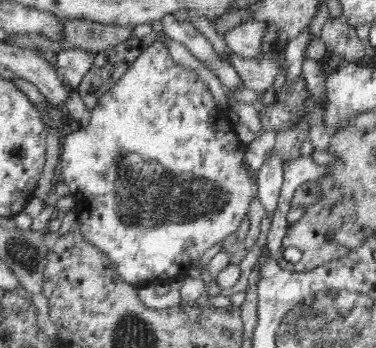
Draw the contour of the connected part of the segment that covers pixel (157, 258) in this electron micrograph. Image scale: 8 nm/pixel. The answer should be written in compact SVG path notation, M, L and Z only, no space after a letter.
M154 41L142 52L111 90L99 98L97 106L91 112L87 126L80 126L66 136L63 152L60 152L61 162L58 165L61 166L64 184L76 201L75 212L79 216L81 234L87 242L100 248L100 251L109 257L123 281L135 287L170 282L183 270L189 272L207 248L219 244L239 228L250 210L251 202L258 196L258 173L250 172L244 165L246 146L238 139L228 114L217 107L207 83L191 68L175 63L165 42Z

